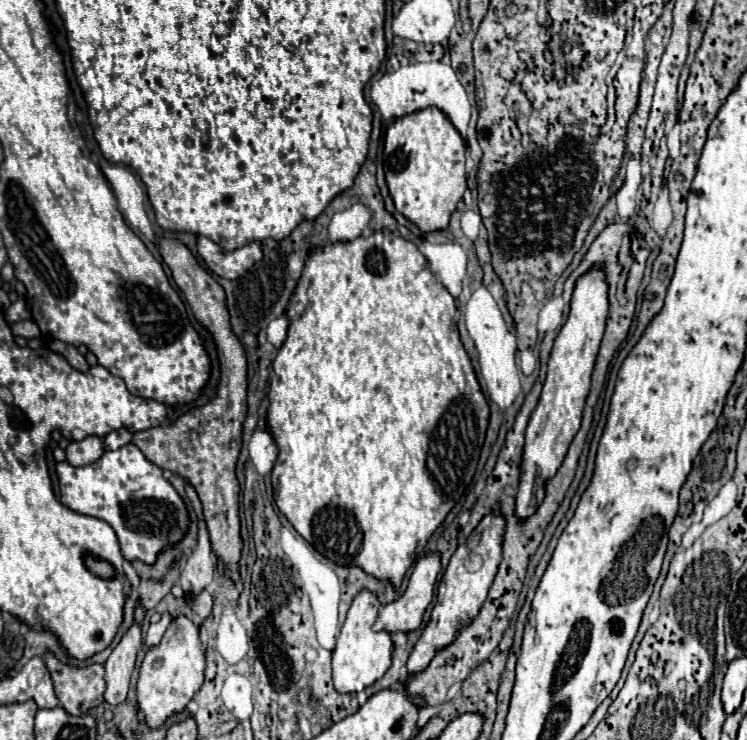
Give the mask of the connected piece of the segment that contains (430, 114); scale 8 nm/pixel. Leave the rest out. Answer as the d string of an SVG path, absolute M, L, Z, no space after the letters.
M426 107L416 113L398 117L392 125L388 125L384 135L384 171L390 195L394 199L396 209L418 225L420 231L438 231L446 229L452 211L466 191L466 145L460 133L452 127L450 119L438 107Z

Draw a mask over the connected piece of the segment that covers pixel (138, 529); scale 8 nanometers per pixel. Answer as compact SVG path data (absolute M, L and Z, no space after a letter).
M128 443L116 451L106 451L98 461L72 467L68 461L56 465L60 481L60 501L72 511L106 521L118 535L122 555L128 561L154 565L158 555L178 545L190 527L188 509L178 491L164 477L162 469L150 463L144 453Z

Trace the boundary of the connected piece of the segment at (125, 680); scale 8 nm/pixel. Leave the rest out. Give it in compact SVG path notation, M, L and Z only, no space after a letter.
M136 623L130 627L130 631L122 637L118 647L108 657L104 669L106 669L106 691L104 701L110 705L120 705L126 701L130 675L136 665L136 653L142 643L142 629Z

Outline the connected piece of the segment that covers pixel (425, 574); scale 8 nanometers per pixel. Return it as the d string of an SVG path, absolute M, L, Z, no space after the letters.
M428 553L420 557L410 575L404 595L380 609L376 629L398 633L414 631L420 627L426 607L432 603L434 585L442 571L440 553Z

